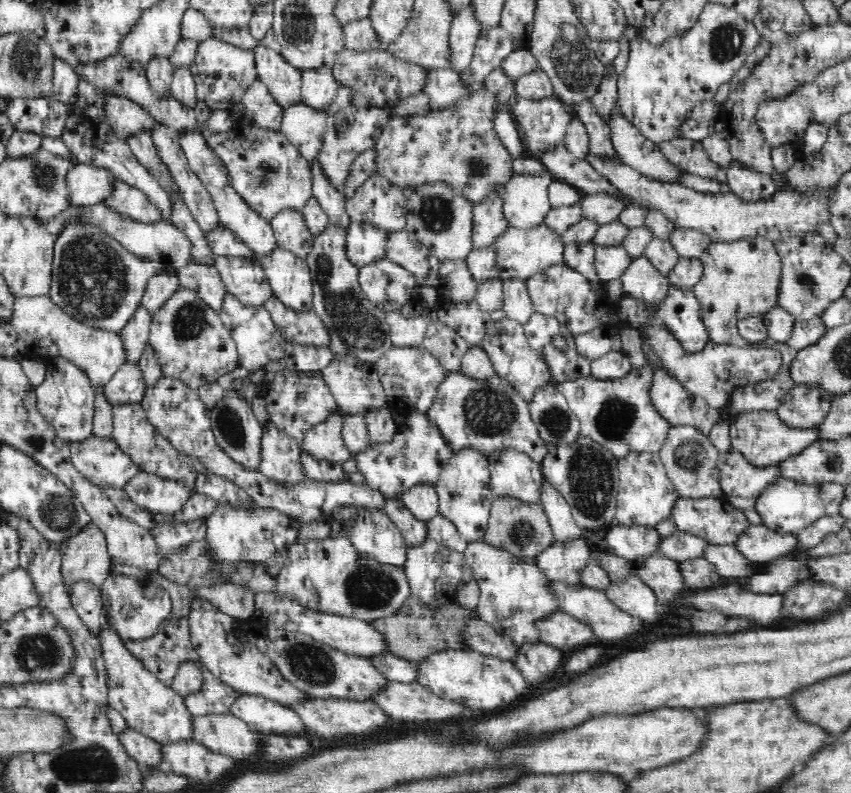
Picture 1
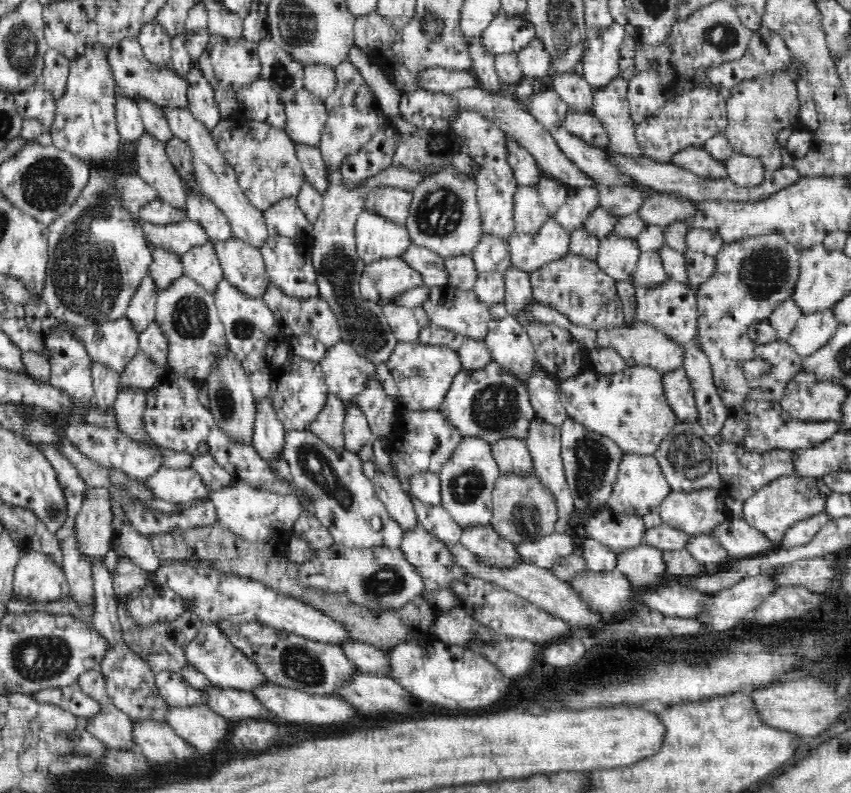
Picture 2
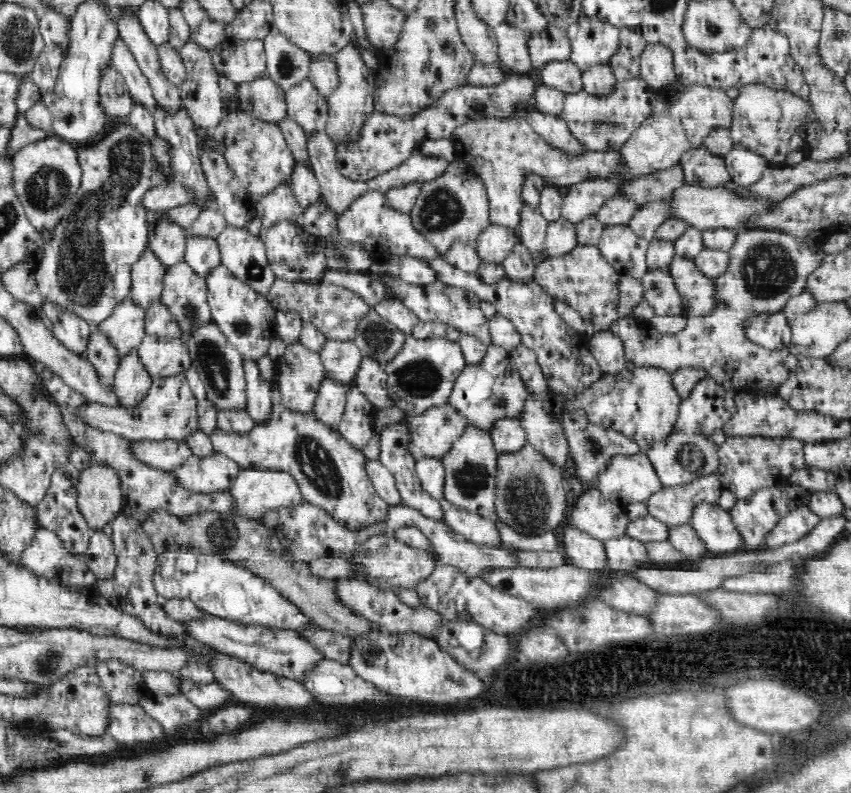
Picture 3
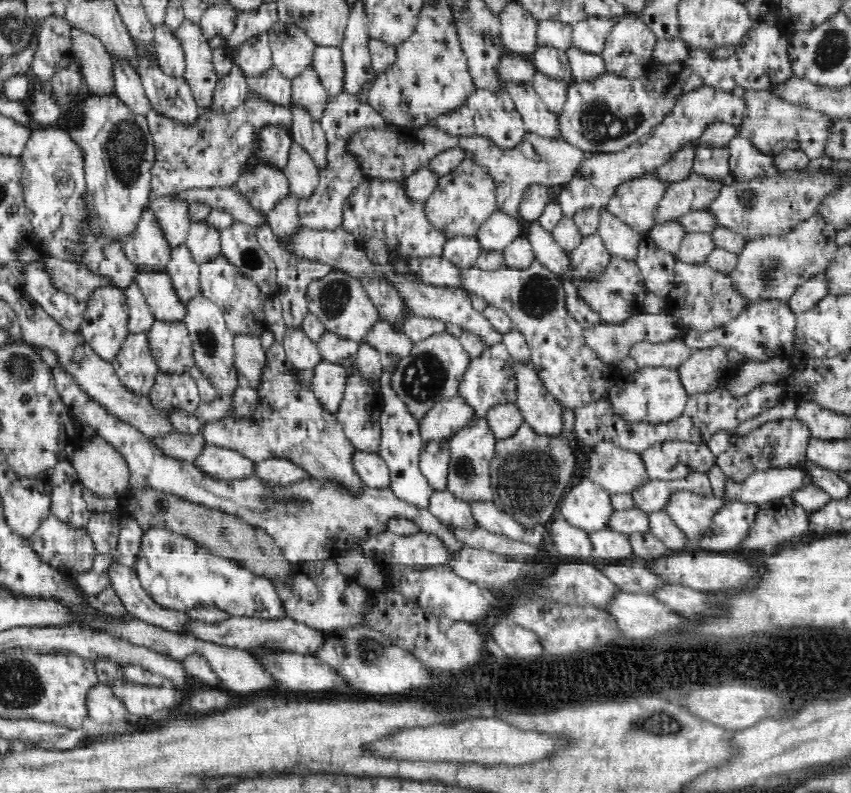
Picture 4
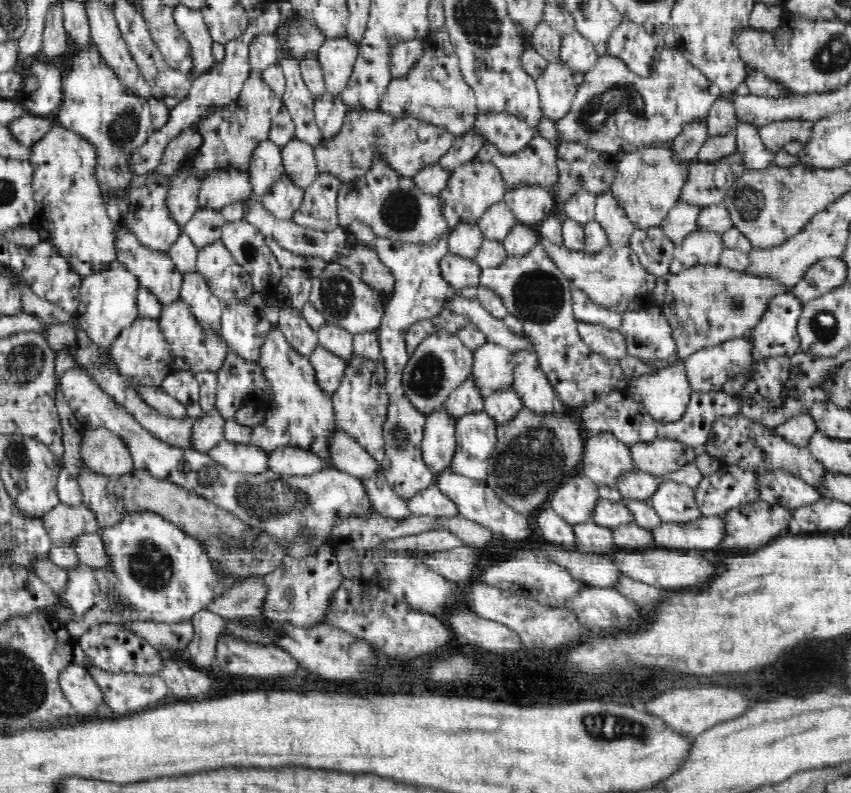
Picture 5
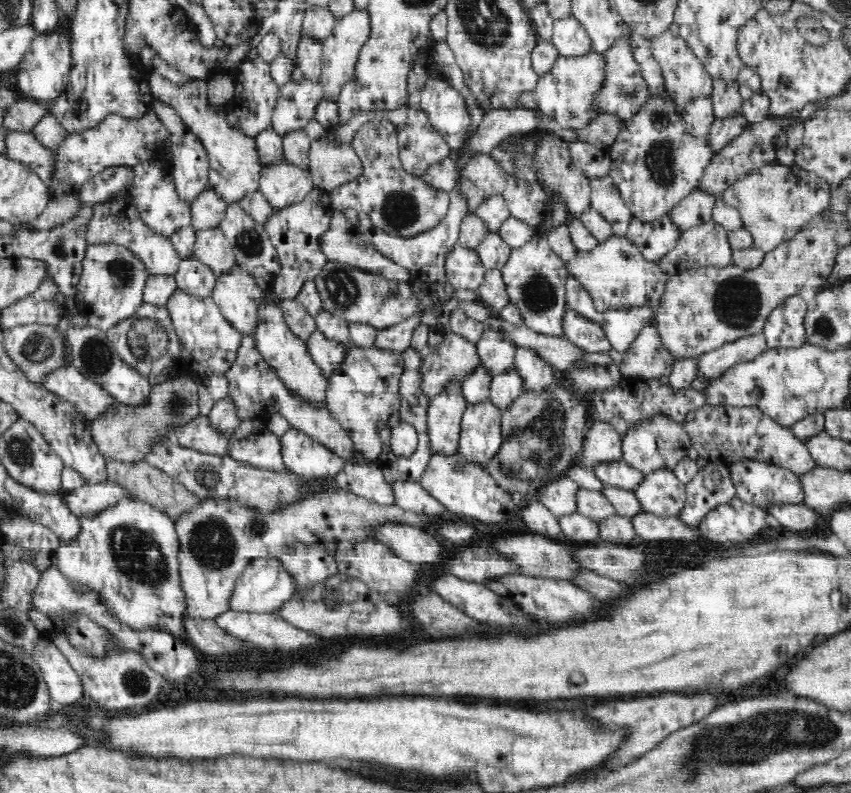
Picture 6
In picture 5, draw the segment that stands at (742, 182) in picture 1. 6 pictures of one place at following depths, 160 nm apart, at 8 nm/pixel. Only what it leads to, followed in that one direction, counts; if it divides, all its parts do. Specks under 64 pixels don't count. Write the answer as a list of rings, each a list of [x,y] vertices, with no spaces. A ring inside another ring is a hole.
[[[740,122],[735,128],[737,153],[744,170],[763,169],[776,163],[777,154],[770,152],[759,139],[757,127]]]

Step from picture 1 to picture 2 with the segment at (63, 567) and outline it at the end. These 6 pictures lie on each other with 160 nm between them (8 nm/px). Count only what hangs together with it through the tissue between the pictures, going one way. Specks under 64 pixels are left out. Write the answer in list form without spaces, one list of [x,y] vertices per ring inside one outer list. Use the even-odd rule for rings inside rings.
[[[90,488],[88,498],[82,502],[81,510],[75,517],[74,536],[77,551],[85,556],[94,568],[102,564],[110,552],[112,540],[110,502],[113,502],[103,488]]]

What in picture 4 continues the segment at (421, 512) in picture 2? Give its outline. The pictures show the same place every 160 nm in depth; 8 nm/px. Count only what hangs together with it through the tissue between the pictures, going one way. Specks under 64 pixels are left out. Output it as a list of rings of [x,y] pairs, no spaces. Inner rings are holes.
[[[390,356],[392,364],[382,374],[379,390],[381,391],[383,407],[379,418],[381,437],[377,454],[387,464],[390,471],[390,490],[404,502],[417,506],[420,509],[428,509],[430,499],[433,495],[433,488],[430,488],[426,478],[422,476],[419,469],[419,456],[423,449],[421,436],[419,435],[419,419],[417,419],[406,406],[406,403],[395,393],[391,386],[392,371],[395,367],[395,356]]]

